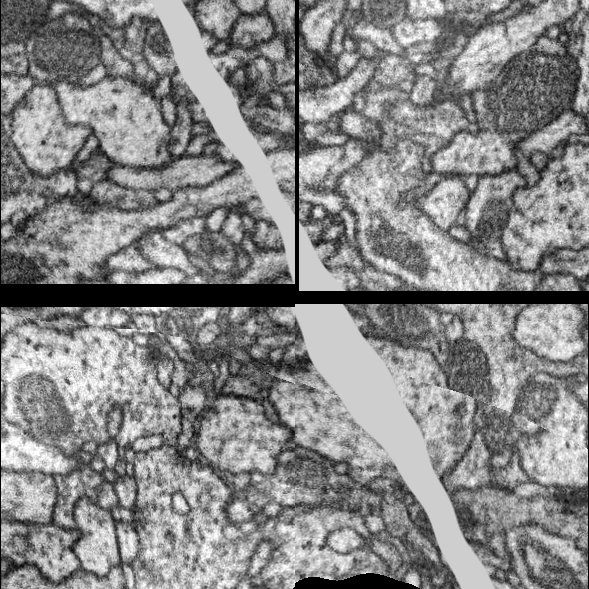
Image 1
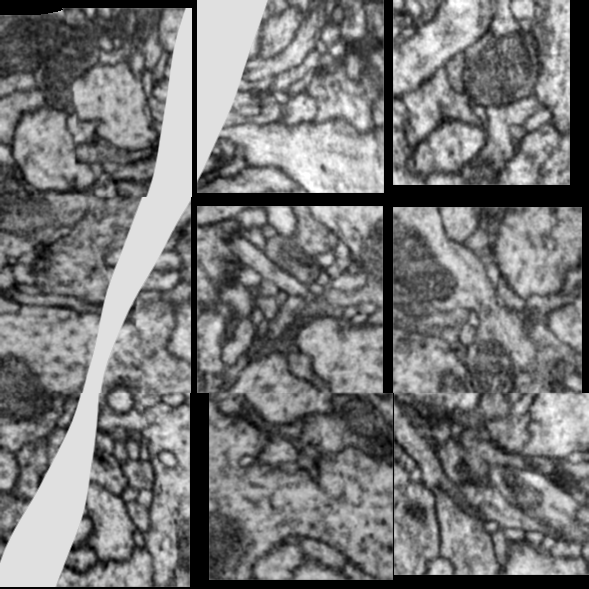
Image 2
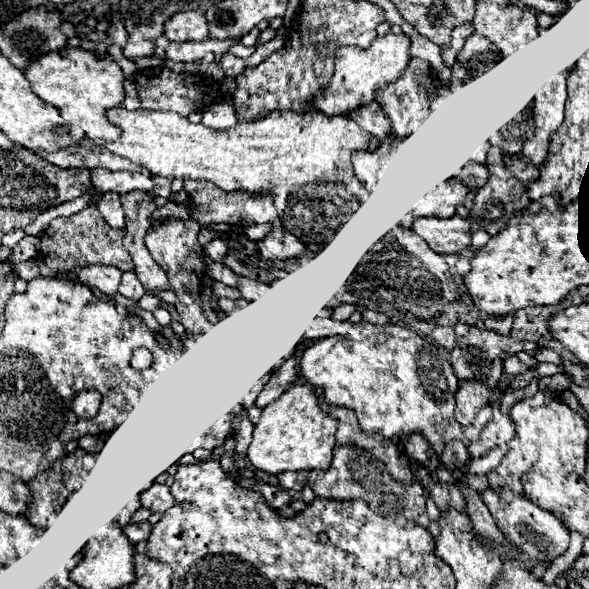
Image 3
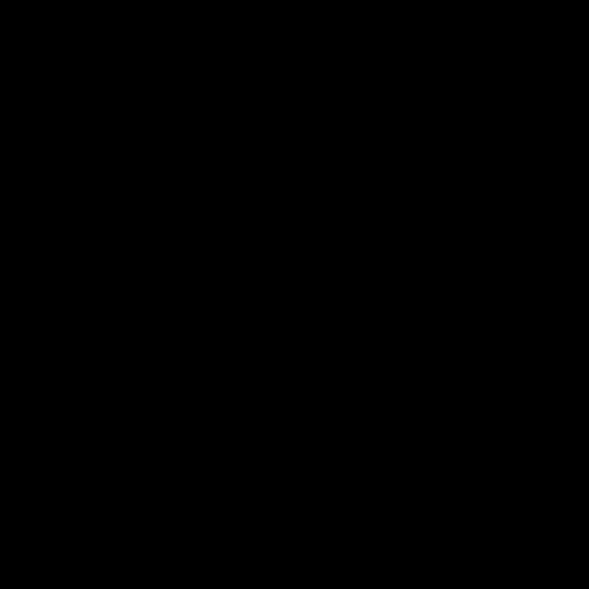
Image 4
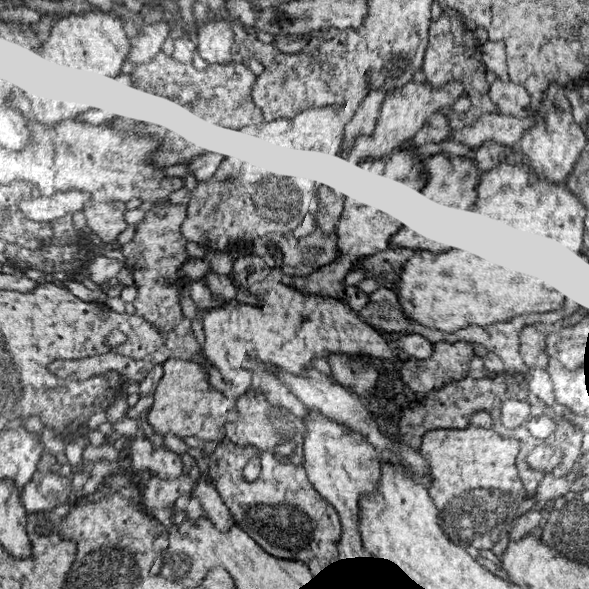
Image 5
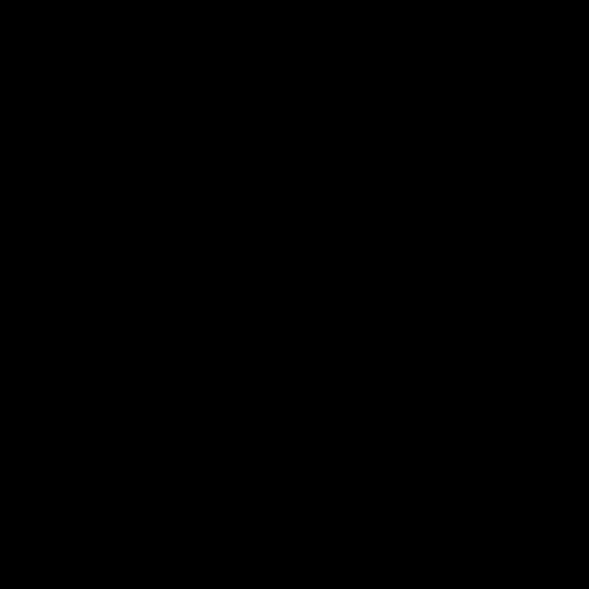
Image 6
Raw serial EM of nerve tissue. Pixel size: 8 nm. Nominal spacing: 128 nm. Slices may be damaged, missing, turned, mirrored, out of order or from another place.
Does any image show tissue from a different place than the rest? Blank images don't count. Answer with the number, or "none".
none

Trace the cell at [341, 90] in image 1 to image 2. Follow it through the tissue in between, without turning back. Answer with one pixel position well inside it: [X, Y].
[301, 107]

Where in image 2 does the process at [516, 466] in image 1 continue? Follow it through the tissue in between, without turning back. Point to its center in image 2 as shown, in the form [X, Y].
[512, 434]

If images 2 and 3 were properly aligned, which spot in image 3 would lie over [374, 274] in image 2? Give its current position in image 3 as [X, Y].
[311, 250]

